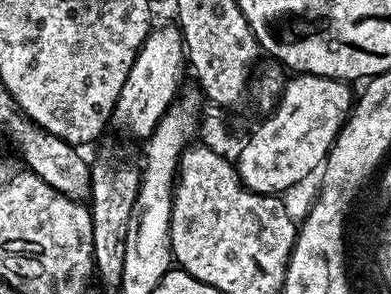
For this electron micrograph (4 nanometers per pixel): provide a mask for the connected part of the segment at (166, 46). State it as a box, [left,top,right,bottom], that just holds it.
[112,24,187,137]

